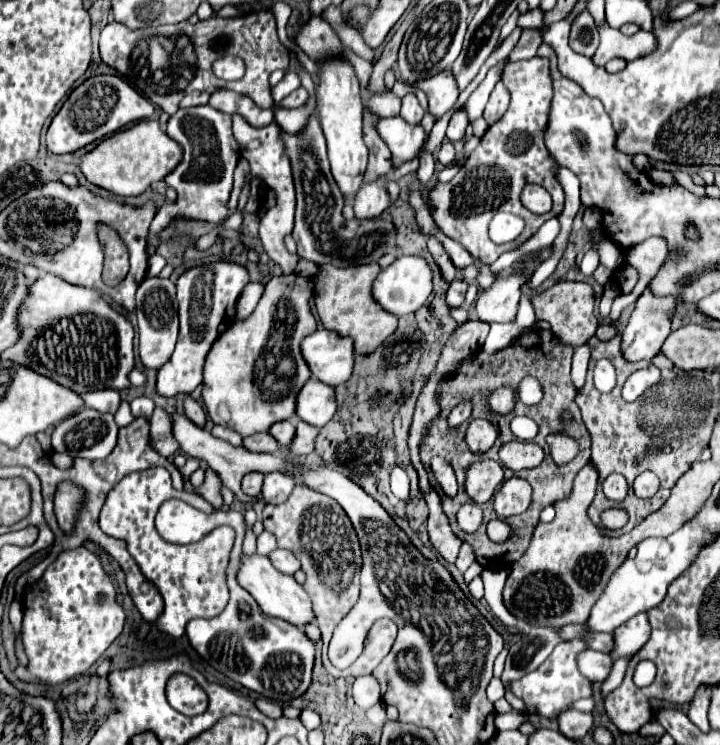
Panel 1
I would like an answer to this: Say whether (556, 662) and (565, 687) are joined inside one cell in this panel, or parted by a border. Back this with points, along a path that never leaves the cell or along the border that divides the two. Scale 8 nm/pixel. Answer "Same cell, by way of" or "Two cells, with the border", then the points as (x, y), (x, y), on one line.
Same cell, by way of (564, 686)

